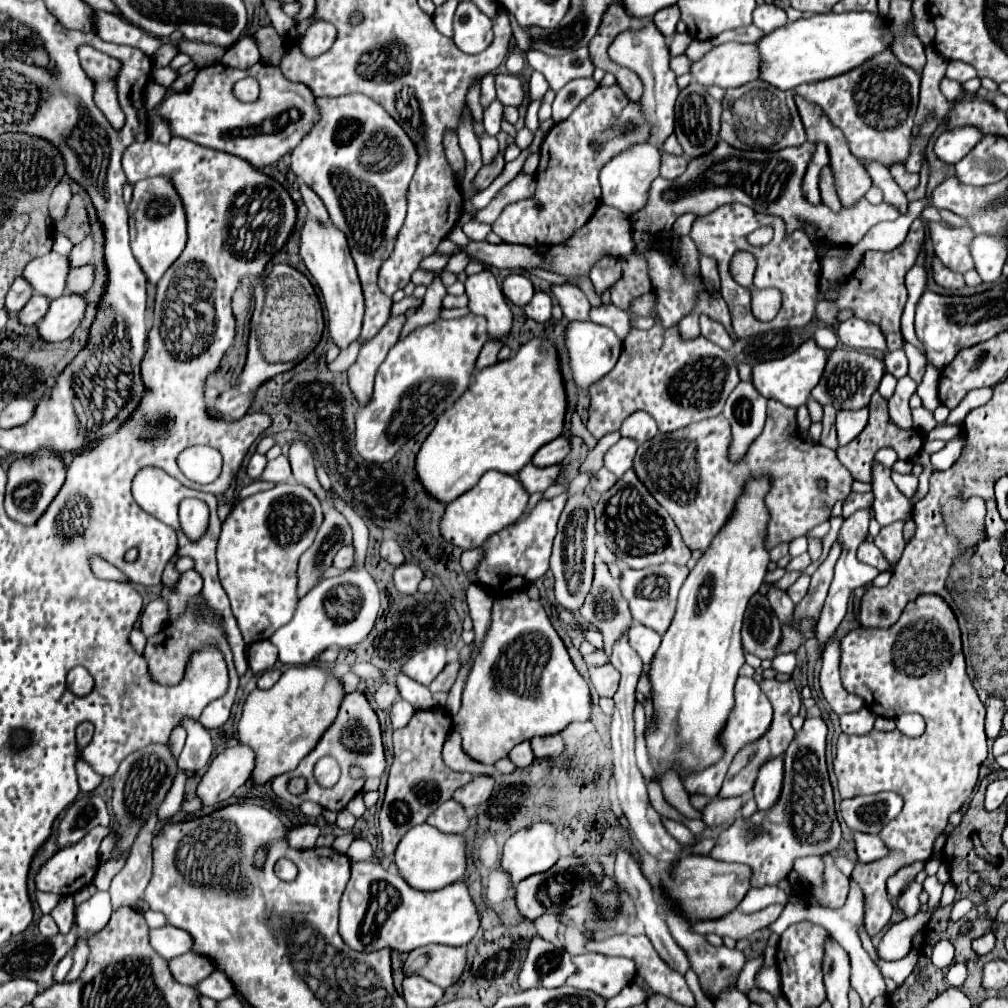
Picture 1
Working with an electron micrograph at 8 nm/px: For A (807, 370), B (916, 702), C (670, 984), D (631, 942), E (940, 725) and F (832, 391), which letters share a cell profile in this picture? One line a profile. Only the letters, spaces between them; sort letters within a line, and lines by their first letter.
A
B E
C D
F

